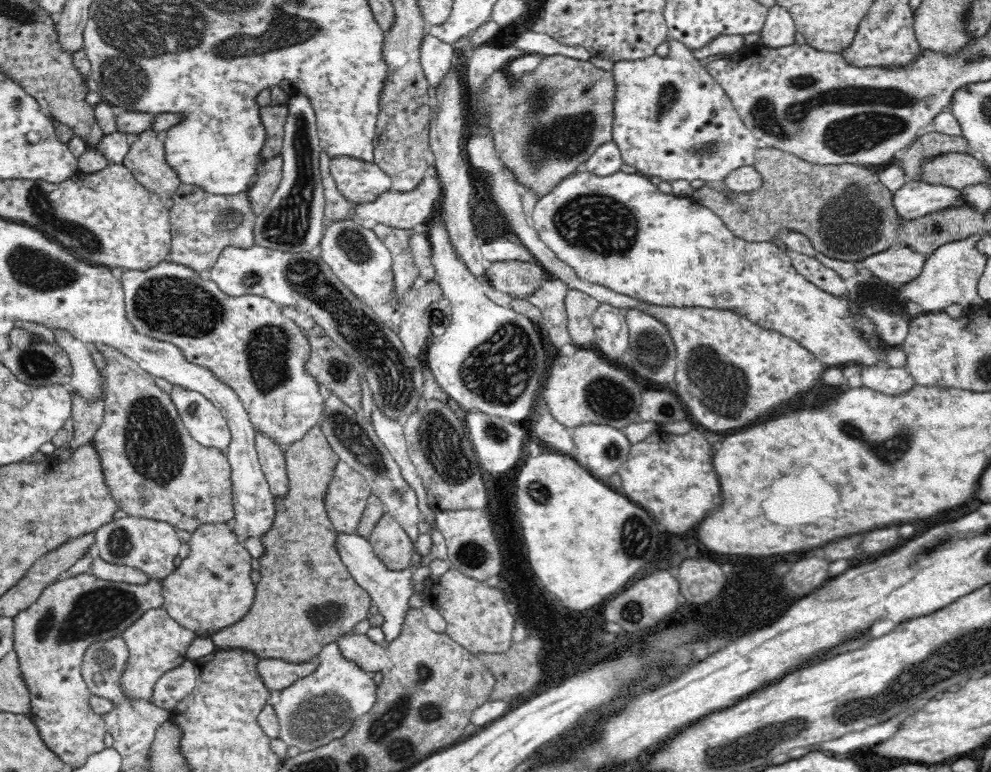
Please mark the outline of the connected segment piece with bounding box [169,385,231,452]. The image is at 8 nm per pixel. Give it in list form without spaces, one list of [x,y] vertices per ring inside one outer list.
[[[173,385],[169,395],[192,439],[201,446],[226,452],[231,431],[220,409],[202,393],[180,385]]]

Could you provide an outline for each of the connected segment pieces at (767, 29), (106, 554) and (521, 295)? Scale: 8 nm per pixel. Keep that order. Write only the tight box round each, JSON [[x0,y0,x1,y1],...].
[[759,4,797,48],[95,516,182,581],[485,260,544,299]]

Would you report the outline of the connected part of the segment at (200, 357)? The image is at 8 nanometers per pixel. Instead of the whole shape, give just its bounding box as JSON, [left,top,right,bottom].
[121,261,325,449]

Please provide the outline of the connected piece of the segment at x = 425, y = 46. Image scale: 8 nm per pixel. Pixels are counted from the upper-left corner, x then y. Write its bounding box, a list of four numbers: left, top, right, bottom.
[420,34,456,90]

